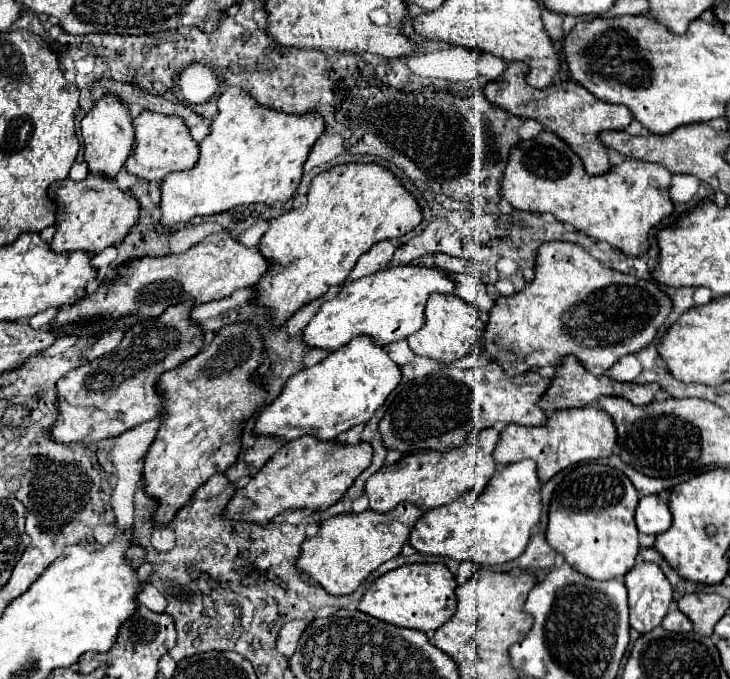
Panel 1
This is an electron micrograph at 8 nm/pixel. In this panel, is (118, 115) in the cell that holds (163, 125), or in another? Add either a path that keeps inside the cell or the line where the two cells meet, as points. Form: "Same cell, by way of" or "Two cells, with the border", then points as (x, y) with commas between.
Two cells, with the border (124, 167), (126, 159), (130, 156), (130, 153), (132, 152), (134, 146), (135, 129), (132, 123), (134, 119)

